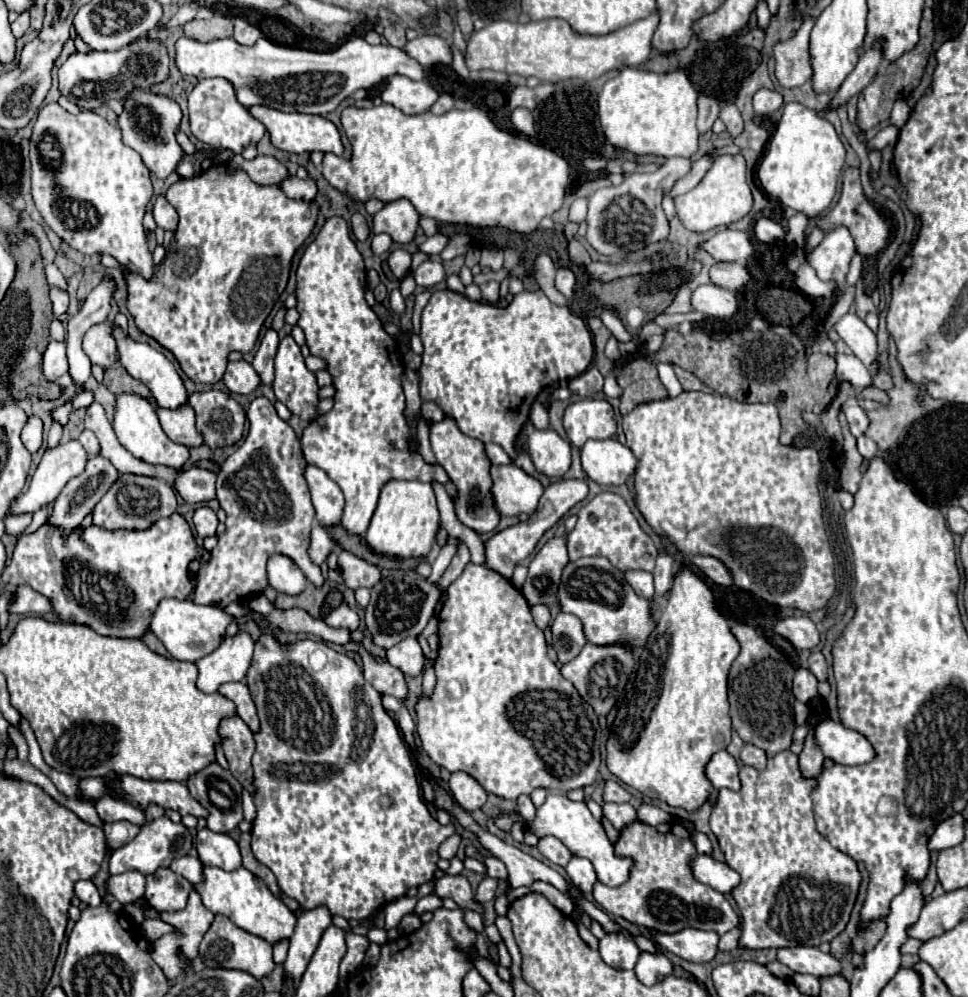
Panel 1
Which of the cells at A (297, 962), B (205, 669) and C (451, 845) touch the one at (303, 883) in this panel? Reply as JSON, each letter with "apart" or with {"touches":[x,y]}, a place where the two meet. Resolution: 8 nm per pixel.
{"A":{"touches":[316,908]},"B":{"touches":[250,661]},"C":{"touches":[442,843]}}

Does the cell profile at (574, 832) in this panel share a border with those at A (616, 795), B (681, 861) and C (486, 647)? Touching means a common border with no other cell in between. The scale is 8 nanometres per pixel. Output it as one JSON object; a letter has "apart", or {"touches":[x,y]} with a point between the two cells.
{"A":"apart","B":{"touches":[630,869]},"C":{"touches":[556,793]}}

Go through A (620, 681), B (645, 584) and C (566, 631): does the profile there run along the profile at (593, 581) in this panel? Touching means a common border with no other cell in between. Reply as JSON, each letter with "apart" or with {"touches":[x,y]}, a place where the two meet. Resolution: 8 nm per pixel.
{"A":{"touches":[612,643]},"B":{"touches":[634,590]},"C":{"touches":[579,621]}}

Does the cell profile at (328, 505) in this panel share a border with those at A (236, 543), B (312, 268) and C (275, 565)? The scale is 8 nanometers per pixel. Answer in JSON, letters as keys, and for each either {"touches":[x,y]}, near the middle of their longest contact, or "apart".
{"A":{"touches":[310,492]},"B":{"touches":[336,484]},"C":"apart"}

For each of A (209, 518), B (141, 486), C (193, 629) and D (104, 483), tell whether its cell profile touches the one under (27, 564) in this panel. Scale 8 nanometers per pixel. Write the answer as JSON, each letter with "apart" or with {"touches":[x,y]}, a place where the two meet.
{"A":{"touches":[192,526]},"B":{"touches":[132,528]},"C":{"touches":[158,605]},"D":{"touches":[62,527]}}

